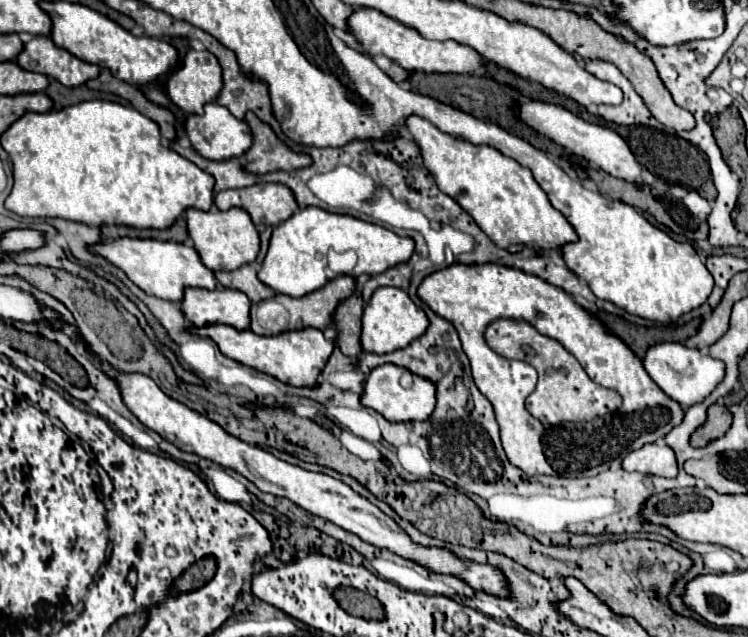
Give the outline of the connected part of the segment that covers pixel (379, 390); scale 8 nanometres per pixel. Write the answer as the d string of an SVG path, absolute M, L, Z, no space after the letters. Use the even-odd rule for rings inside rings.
M382 364L368 374L360 402L376 410L390 422L412 422L412 420L426 420L432 414L436 406L436 394L432 382L408 372L406 368L394 364Z

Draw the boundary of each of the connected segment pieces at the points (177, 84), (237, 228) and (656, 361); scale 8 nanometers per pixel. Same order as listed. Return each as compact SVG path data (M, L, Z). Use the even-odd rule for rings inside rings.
M192 48L186 52L184 60L180 62L180 68L176 68L174 74L170 74L170 78L166 82L168 98L188 114L204 112L202 106L206 102L214 102L220 88L222 88L222 70L220 70L220 64L218 64L216 56L210 54L208 50L198 52L198 50L192 50Z
M190 208L186 212L186 228L188 228L188 236L194 240L194 248L202 264L212 272L236 270L244 264L254 262L258 256L260 238L250 216L242 208L230 208L228 212L222 212L222 210L204 212L204 210Z
M662 342L648 348L644 360L642 360L646 372L650 378L662 388L666 396L676 400L682 408L688 408L696 402L702 402L716 384L724 378L724 362L716 360L712 356L704 356L694 348L686 348L680 342Z

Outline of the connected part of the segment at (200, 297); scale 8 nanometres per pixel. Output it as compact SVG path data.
M186 288L180 308L184 318L198 328L204 324L226 324L236 330L246 330L250 324L250 300L240 290Z

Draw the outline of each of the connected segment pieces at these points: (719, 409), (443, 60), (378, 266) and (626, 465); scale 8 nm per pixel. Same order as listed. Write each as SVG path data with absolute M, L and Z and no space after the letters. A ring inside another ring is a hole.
M720 402L712 404L708 408L708 416L706 416L706 422L696 428L696 432L690 436L690 444L700 448L704 444L708 444L710 440L716 440L720 438L732 424L732 414L728 412L728 408Z
M356 8L346 18L348 32L362 42L362 50L370 56L386 56L394 60L408 72L474 72L482 68L482 58L470 46L458 44L454 40L428 40L422 38L416 30L402 26L400 22L384 16L374 8Z
M308 206L274 228L266 258L258 270L258 278L278 294L304 296L308 292L314 292L316 288L322 288L328 280L336 278L326 262L326 252L330 246L336 250L354 250L358 254L354 276L382 274L384 270L406 262L414 252L412 238L400 238L388 228L352 218L348 214L336 214L316 206Z
M644 444L644 448L632 450L624 456L622 468L628 472L644 472L664 478L674 478L678 472L674 452L664 444Z

